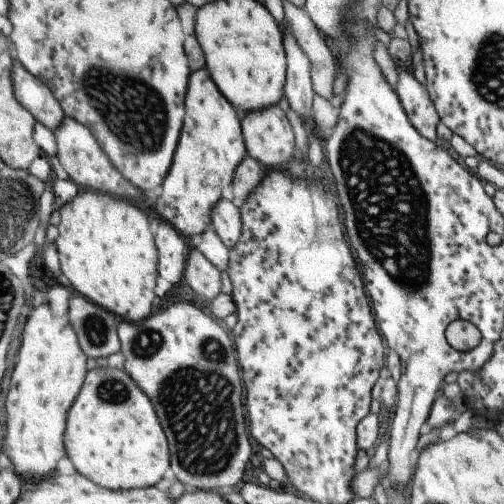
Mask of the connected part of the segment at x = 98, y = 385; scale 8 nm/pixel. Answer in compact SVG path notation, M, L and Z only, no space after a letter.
M95 368L88 372L85 387L75 400L67 418L67 454L78 472L91 478L95 484L110 490L150 488L159 484L172 470L169 442L165 430L155 414L153 402L143 388L127 374L125 369Z

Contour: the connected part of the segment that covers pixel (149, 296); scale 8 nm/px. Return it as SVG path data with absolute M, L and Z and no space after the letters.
M89 189L81 190L79 196L61 208L60 232L56 238L60 253L62 273L71 280L70 290L74 294L85 296L91 302L115 314L122 321L143 322L151 317L157 288L157 264L159 250L155 246L155 236L151 232L151 222L145 210L132 202L122 200L111 194L103 194Z

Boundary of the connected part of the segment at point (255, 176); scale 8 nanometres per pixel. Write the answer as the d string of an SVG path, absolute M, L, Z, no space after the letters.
M248 155L235 172L232 183L234 201L242 204L247 200L253 194L253 190L263 182L266 173L264 166Z

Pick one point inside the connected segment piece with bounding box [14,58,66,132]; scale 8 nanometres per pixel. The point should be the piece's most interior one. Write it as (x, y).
(35, 95)

